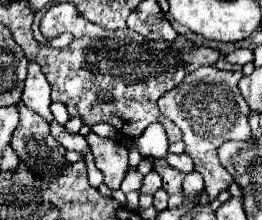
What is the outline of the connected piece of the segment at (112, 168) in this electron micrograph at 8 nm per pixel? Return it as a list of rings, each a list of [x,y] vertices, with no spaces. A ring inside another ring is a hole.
[[[95,133],[87,135],[87,141],[91,145],[91,151],[95,155],[95,165],[105,175],[105,183],[115,191],[119,189],[123,177],[129,171],[129,157],[127,147],[117,143],[115,139],[105,139]]]

